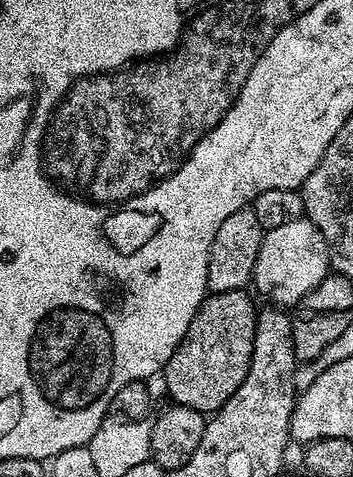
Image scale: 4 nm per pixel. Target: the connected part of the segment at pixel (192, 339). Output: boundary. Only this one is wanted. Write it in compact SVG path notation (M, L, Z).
M245 290L210 293L195 312L195 320L191 320L191 328L187 328L183 340L177 346L171 360L167 360L163 371L165 390L173 397L172 401L176 405L186 406L209 416L221 410L223 404L227 404L227 400L231 400L231 396L235 396L239 384L243 384L243 380L251 368L251 352L255 344L259 313L258 307L253 307L253 302L247 295Z

